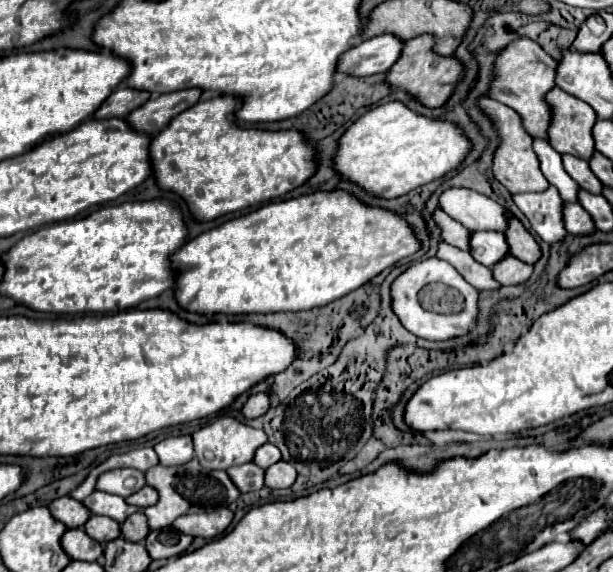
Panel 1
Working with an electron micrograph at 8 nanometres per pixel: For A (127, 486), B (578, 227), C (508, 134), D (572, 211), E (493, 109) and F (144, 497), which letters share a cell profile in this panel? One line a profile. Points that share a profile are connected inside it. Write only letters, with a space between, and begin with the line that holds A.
A
B D
C E
F

